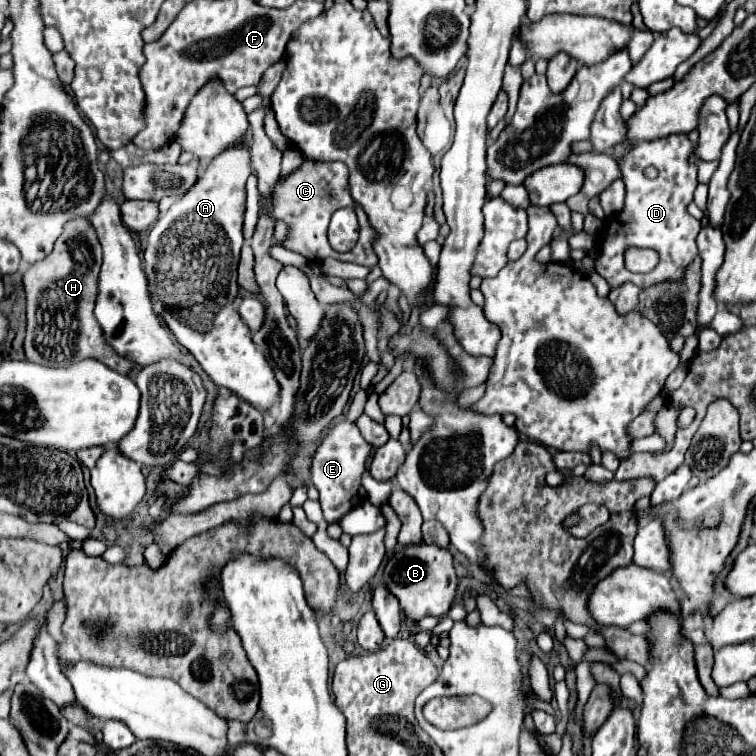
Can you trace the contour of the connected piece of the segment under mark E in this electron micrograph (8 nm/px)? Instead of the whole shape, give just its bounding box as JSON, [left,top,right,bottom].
[312,421,372,523]

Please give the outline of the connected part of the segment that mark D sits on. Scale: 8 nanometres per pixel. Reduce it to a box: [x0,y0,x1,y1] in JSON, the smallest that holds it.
[596,95,730,289]

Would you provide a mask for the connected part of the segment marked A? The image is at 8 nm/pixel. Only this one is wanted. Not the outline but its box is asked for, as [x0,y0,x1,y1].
[144,137,280,411]

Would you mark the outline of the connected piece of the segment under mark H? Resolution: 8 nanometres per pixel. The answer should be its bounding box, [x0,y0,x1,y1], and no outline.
[22,217,134,375]

